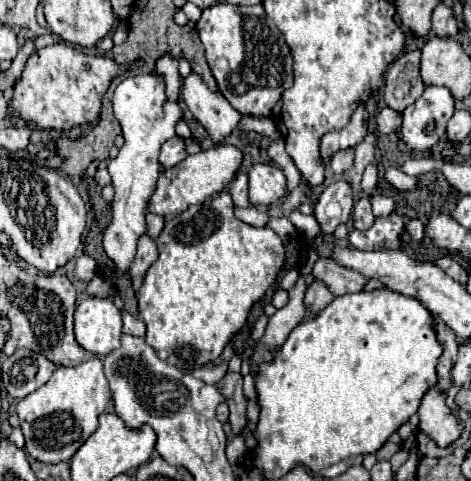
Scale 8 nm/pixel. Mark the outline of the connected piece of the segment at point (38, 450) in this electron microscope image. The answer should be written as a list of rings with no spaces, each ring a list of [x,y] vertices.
[[[91,358],[79,366],[57,368],[47,384],[31,392],[17,404],[17,416],[25,436],[25,450],[39,462],[67,462],[79,446],[97,430],[97,418],[107,410],[111,390],[103,374],[101,358]]]

